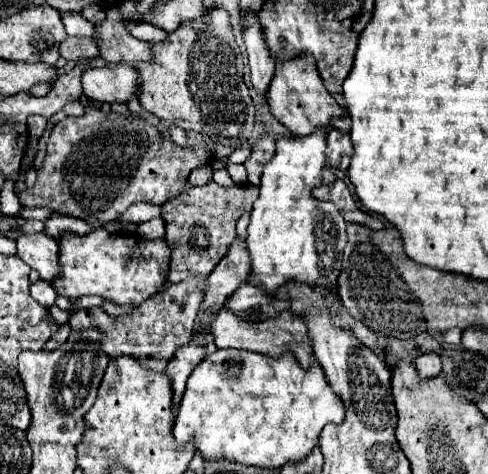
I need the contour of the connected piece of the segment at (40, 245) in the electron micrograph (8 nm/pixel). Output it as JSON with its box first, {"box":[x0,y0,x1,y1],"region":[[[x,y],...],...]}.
{"box":[16,233,60,283],"region":[[[20,233],[16,239],[18,255],[24,263],[40,273],[40,279],[52,283],[60,275],[58,241],[42,233]]]}

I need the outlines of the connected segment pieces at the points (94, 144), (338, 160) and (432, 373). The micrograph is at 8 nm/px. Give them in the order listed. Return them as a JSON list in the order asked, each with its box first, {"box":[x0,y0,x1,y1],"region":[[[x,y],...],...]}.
[{"box":[18,107,214,225],"region":[[[88,107],[82,117],[66,117],[56,127],[46,143],[46,157],[34,187],[18,197],[24,207],[50,207],[94,225],[116,221],[138,201],[162,205],[180,193],[192,169],[208,165],[214,157],[204,133],[186,131],[188,147],[180,147],[134,111],[120,115]]]},{"box":[328,129,352,169],"region":[[[332,129],[328,133],[328,165],[344,169],[350,165],[350,155],[352,155],[352,141],[348,133]]]},{"box":[416,351,442,377],"region":[[[434,351],[426,353],[426,355],[420,355],[416,359],[416,367],[418,367],[418,373],[422,377],[436,377],[442,371],[442,357]]]}]

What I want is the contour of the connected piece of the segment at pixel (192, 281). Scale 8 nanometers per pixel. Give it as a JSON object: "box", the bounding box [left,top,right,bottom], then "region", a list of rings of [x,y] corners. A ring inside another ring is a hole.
{"box":[70,275,206,371],"region":[[[206,275],[188,277],[182,283],[170,285],[162,295],[154,295],[148,301],[134,307],[130,313],[114,317],[108,315],[102,307],[92,309],[80,309],[70,317],[72,329],[104,329],[104,351],[110,357],[118,355],[136,355],[142,357],[144,365],[156,371],[164,371],[168,361],[174,357],[178,349],[182,349],[186,343],[190,343],[194,335],[194,317],[200,311],[200,305],[204,301],[204,287],[206,287]]]}

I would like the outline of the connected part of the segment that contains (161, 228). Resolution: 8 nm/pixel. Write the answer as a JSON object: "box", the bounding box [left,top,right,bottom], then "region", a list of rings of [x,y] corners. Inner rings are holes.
{"box":[138,217,166,239],"region":[[[156,217],[156,219],[150,219],[150,221],[138,225],[138,235],[146,237],[146,239],[162,239],[164,233],[166,233],[166,225],[164,225],[162,217]]]}

